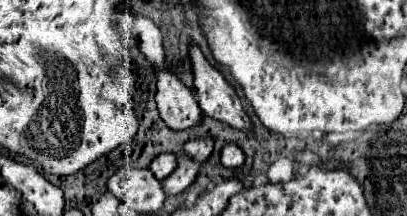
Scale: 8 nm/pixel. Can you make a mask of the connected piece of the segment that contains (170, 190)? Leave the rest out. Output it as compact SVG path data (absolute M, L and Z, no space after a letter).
M186 154L178 156L178 168L162 180L162 190L166 196L176 196L182 194L198 176L198 164L194 164Z

